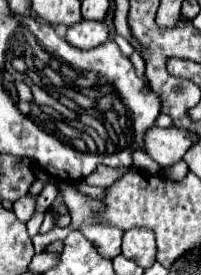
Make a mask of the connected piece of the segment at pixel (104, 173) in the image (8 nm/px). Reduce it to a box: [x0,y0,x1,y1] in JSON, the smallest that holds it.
[83,167,131,187]

